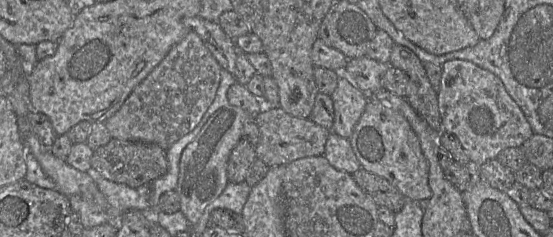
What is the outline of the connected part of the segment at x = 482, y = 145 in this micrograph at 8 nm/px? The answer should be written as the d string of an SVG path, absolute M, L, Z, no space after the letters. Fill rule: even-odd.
M455 59L442 65L438 90L442 130L454 134L468 154L473 170L497 159L506 148L522 147L534 134L521 108L506 91L502 81L492 72L471 61Z

